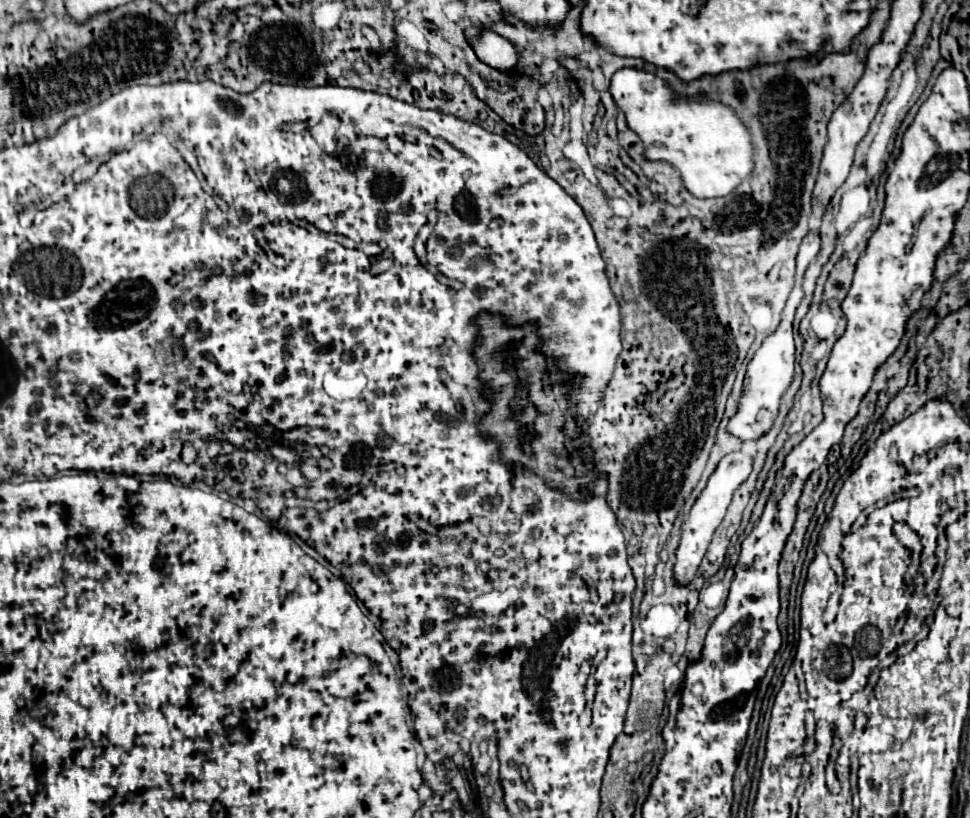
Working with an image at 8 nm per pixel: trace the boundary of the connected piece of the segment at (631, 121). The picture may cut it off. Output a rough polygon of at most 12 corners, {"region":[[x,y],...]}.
{"region":[[637,69],[609,87],[645,157],[695,197],[753,169],[747,127]]}

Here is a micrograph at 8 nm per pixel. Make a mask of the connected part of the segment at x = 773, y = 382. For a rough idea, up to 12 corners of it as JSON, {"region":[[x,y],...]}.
{"region":[[809,231],[779,329],[749,361],[729,431],[741,441],[769,433],[795,377],[793,317],[803,273],[821,247]]}

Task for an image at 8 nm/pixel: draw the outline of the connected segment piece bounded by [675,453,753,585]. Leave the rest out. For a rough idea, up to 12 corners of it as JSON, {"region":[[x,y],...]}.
{"region":[[725,455],[683,523],[675,579],[687,585],[753,471]]}

